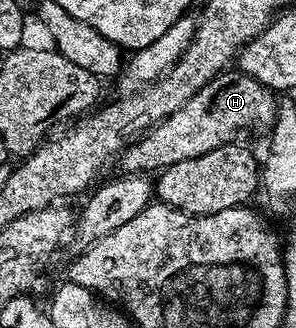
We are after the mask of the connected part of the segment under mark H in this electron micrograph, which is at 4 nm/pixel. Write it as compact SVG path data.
M237 68L223 70L188 104L184 104L172 116L160 120L152 129L147 130L145 134L134 139L120 155L122 170L127 174L148 174L153 175L155 172L167 170L172 164L180 164L180 160L192 160L196 156L204 156L204 152L212 152L212 148L226 146L230 142L238 142L241 139L242 130L266 130L273 131L274 122L278 119L279 99L276 100L275 91L269 90L264 84L252 80L252 76L243 74Z

